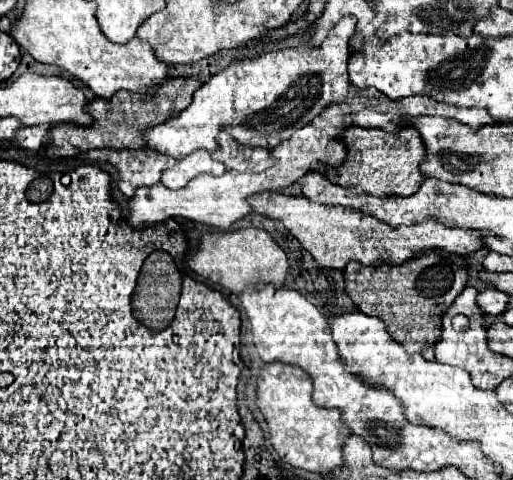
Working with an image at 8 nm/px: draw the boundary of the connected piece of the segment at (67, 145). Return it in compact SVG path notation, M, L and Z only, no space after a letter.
M176 77L176 79L168 79L154 95L134 93L134 91L118 91L110 101L102 99L102 97L94 97L86 105L86 111L94 119L92 125L76 125L76 123L52 125L48 135L44 137L42 157L46 155L48 161L56 161L74 157L79 151L88 151L88 149L104 149L104 147L114 149L114 151L142 149L142 147L146 147L144 131L150 127L156 127L160 123L166 123L170 117L178 117L178 113L190 105L192 95L198 87L200 87L200 81L196 81L196 79L178 79Z

